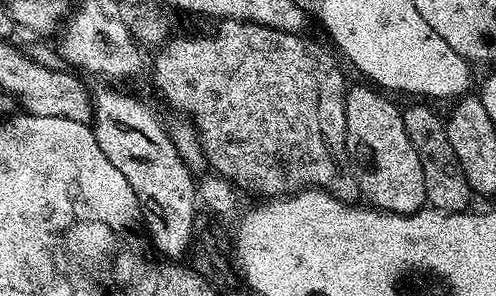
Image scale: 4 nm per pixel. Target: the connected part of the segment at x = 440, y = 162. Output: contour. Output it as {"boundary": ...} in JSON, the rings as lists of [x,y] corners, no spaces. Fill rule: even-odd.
{"boundary":[[[416,101],[413,107],[405,106],[404,124],[406,133],[410,137],[410,145],[414,145],[414,153],[418,153],[418,161],[422,161],[422,177],[426,185],[426,200],[435,210],[467,212],[468,202],[474,199],[474,192],[466,181],[466,173],[462,173],[462,165],[458,165],[458,157],[454,157],[453,146],[447,137],[445,120],[436,116],[432,107],[427,107],[427,102]]]}

